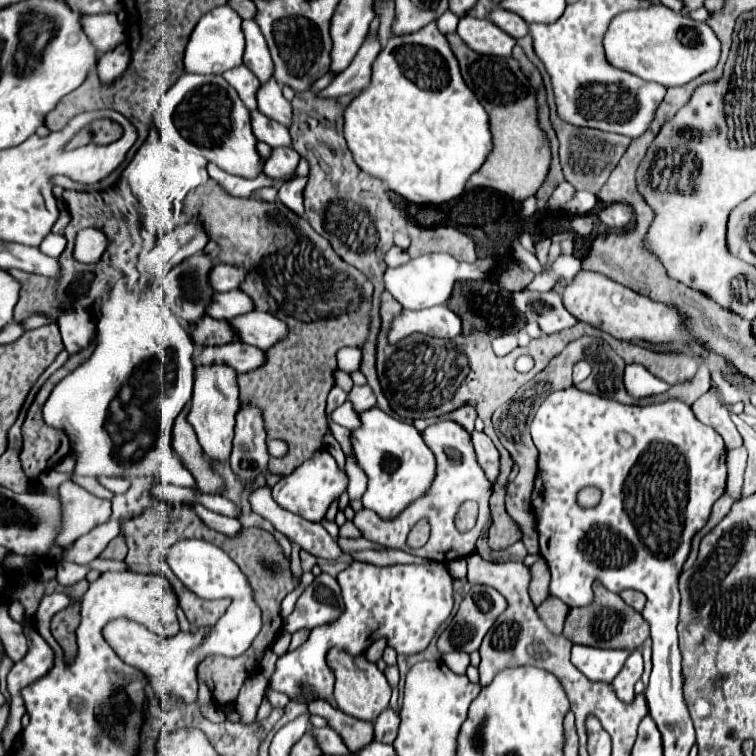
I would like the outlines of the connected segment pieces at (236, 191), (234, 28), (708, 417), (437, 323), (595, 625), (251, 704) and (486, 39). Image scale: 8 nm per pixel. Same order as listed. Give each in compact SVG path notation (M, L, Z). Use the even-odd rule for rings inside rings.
M208 164L208 174L212 180L216 180L226 192L234 194L234 196L242 196L242 198L250 198L254 194L254 190L262 188L262 186L278 186L280 182L268 178L266 174L260 174L256 178L242 178L242 176L234 176L234 174L228 174L224 170L220 170L218 166L214 164Z
M218 6L212 12L208 12L194 28L186 54L184 54L184 66L186 72L194 74L224 74L226 70L232 70L242 62L244 56L244 34L242 34L242 18L238 12L234 12L230 6Z
M710 390L708 394L704 394L704 400L698 400L698 404L692 404L692 412L696 414L696 418L708 426L712 426L726 442L726 448L738 448L742 446L742 436L736 430L734 422L730 420L728 410L716 400L714 390Z
M434 306L416 312L404 310L398 318L394 318L388 340L394 344L412 332L428 334L434 338L456 338L462 334L462 320L448 306Z
M594 582L594 602L584 608L572 608L566 618L562 632L572 644L586 644L596 648L614 648L614 650L638 650L646 638L650 638L650 624L642 618L640 612L630 608L618 594L606 590L600 582Z
M254 674L250 676L250 680L246 680L246 684L240 690L240 696L236 700L236 710L240 712L242 724L251 724L256 719L258 706L264 698L268 680L264 678L264 674Z
M464 16L458 22L456 32L478 54L512 56L512 48L516 46L516 40L508 36L504 30L500 30L490 20L478 20L472 16Z

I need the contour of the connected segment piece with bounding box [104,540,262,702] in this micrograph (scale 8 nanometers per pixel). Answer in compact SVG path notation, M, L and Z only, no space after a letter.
M182 540L182 542L176 542L168 550L166 562L174 570L174 574L182 580L182 584L188 590L192 590L196 596L200 596L200 598L230 598L232 600L232 604L228 606L222 620L216 626L192 626L188 632L180 630L176 636L162 638L162 636L158 636L158 634L154 634L150 630L142 630L142 626L138 622L134 622L134 620L116 618L104 628L104 638L112 646L112 650L126 664L132 664L132 666L140 668L150 678L152 688L156 690L156 694L162 700L166 700L170 694L176 694L182 702L194 702L196 692L198 692L198 682L196 682L198 664L206 656L214 656L214 654L220 654L220 656L240 656L240 654L244 654L250 648L250 644L254 642L254 638L258 636L260 628L262 628L262 612L258 610L258 604L252 598L252 590L250 590L250 586L246 582L246 574L242 574L242 570L238 570L238 566L234 566L234 560L222 548L218 548L218 546L210 544L210 542L202 542L202 540Z

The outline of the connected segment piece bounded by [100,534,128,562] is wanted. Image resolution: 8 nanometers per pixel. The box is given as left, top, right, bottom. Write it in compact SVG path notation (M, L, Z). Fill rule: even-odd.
M120 534L118 538L114 538L112 542L110 542L110 546L106 546L106 550L100 554L100 558L104 558L104 560L118 560L118 562L122 562L124 558L126 558L126 540L124 540L124 536Z

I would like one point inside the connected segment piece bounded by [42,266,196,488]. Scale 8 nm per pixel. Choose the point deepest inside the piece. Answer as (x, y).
(118, 409)

